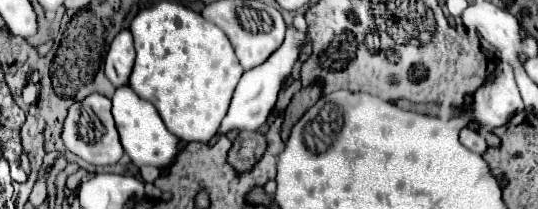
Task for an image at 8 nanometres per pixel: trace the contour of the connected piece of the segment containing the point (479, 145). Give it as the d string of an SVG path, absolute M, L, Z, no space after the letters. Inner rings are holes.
M469 127L461 129L459 139L461 139L461 143L463 143L467 149L471 149L471 151L475 151L475 153L479 153L479 155L487 149L485 139L483 139L477 131L473 131L473 129L469 129Z

